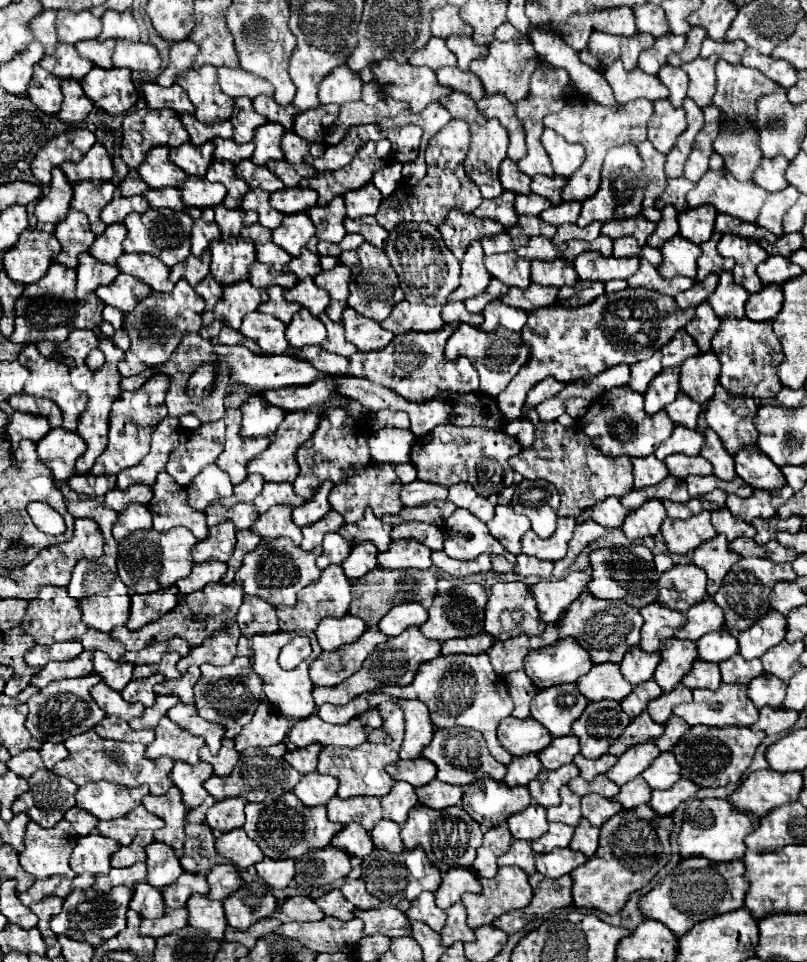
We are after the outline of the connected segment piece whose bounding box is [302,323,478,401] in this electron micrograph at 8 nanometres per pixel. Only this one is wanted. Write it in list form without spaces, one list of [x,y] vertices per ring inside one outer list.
[[[446,323],[440,331],[430,333],[406,333],[400,337],[394,337],[392,343],[376,353],[354,353],[352,357],[340,357],[336,353],[324,351],[320,345],[312,345],[304,349],[304,361],[312,363],[316,369],[330,376],[352,376],[368,379],[374,383],[380,383],[384,387],[394,389],[398,395],[410,399],[410,401],[428,401],[432,397],[438,397],[442,391],[452,393],[478,393],[478,377],[476,369],[467,357],[459,356],[450,361],[444,357],[444,345],[448,337],[456,331],[458,323]]]

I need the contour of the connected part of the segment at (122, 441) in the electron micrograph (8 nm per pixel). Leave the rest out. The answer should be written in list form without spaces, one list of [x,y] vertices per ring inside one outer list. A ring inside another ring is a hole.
[[[154,375],[150,377],[140,389],[136,391],[122,391],[120,397],[116,399],[116,405],[112,405],[110,411],[110,433],[108,433],[108,447],[104,449],[104,453],[98,457],[92,473],[100,473],[100,465],[102,465],[102,473],[120,473],[126,467],[138,465],[142,461],[144,455],[148,455],[150,449],[150,435],[154,425],[158,425],[162,419],[168,417],[168,409],[164,403],[166,391],[168,391],[168,377],[160,377]]]

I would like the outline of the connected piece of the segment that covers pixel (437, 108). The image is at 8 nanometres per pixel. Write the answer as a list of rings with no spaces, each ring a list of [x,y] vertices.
[[[432,103],[420,113],[408,113],[408,119],[410,119],[410,123],[416,123],[416,125],[422,127],[422,131],[424,131],[424,135],[422,135],[422,141],[424,141],[422,149],[424,149],[426,141],[432,135],[436,135],[452,119],[452,115],[440,103]]]

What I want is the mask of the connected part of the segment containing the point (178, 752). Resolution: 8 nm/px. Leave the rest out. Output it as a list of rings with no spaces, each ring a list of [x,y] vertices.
[[[162,717],[156,727],[156,739],[146,749],[146,757],[156,759],[156,757],[166,755],[176,761],[182,759],[195,765],[199,761],[198,754],[202,745],[204,745],[202,737],[196,737],[184,731],[174,721],[168,721],[168,717]]]

